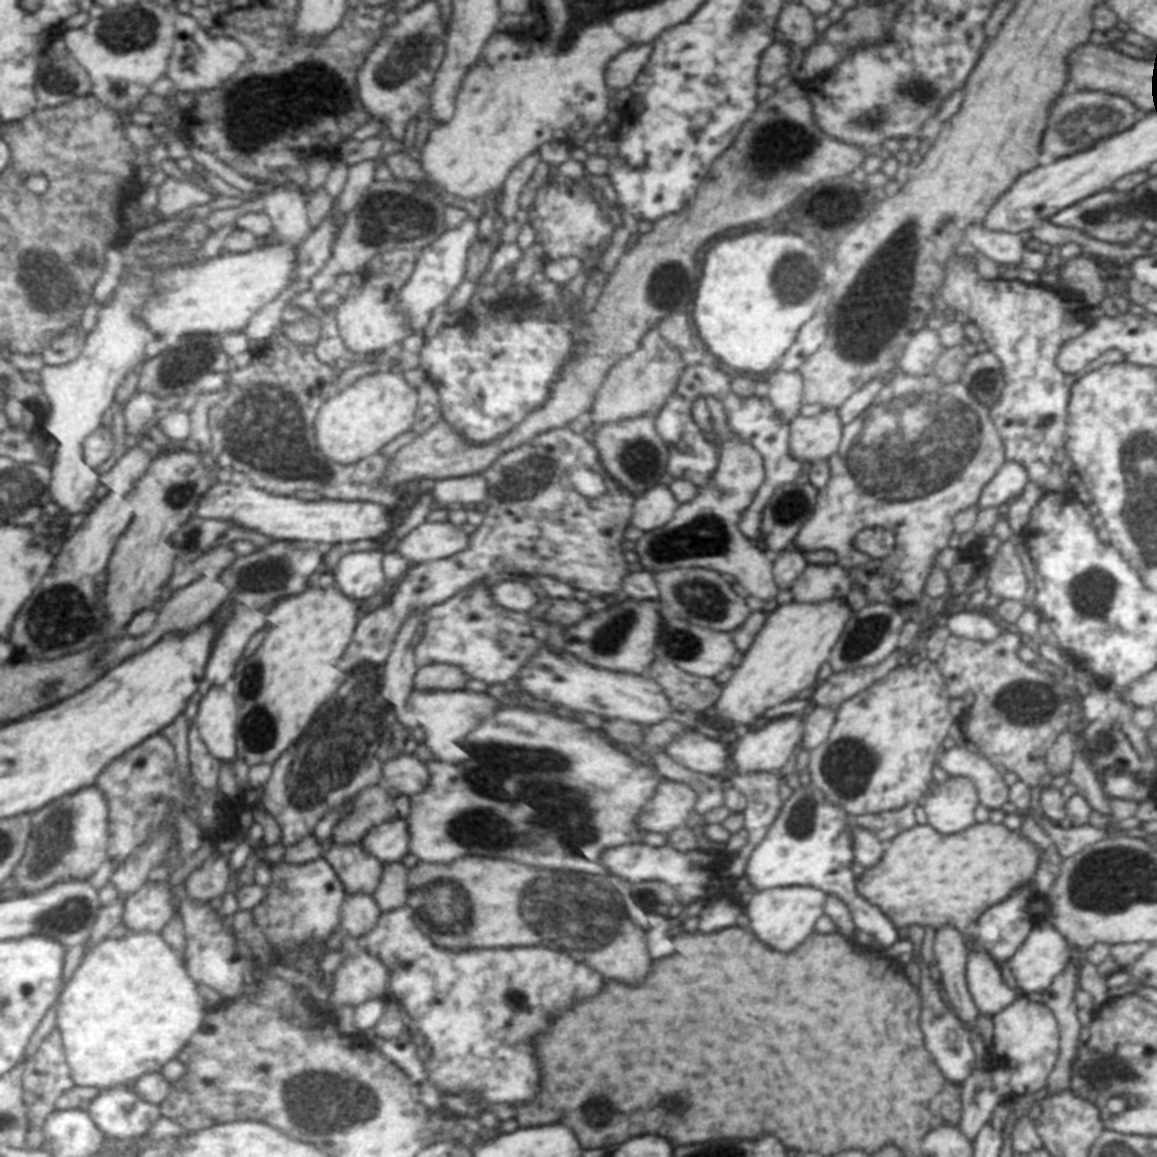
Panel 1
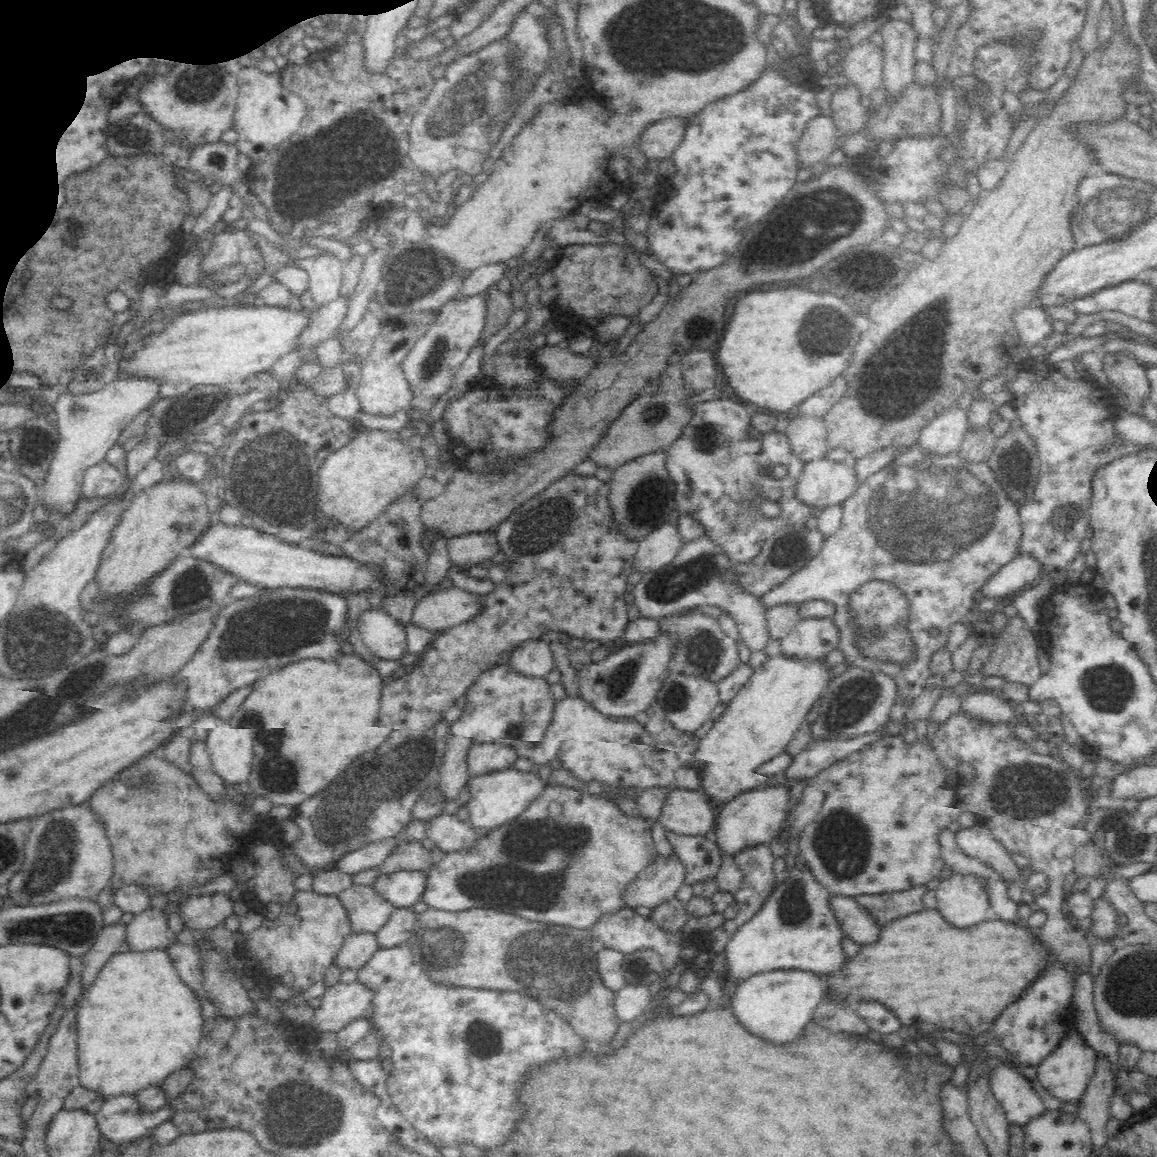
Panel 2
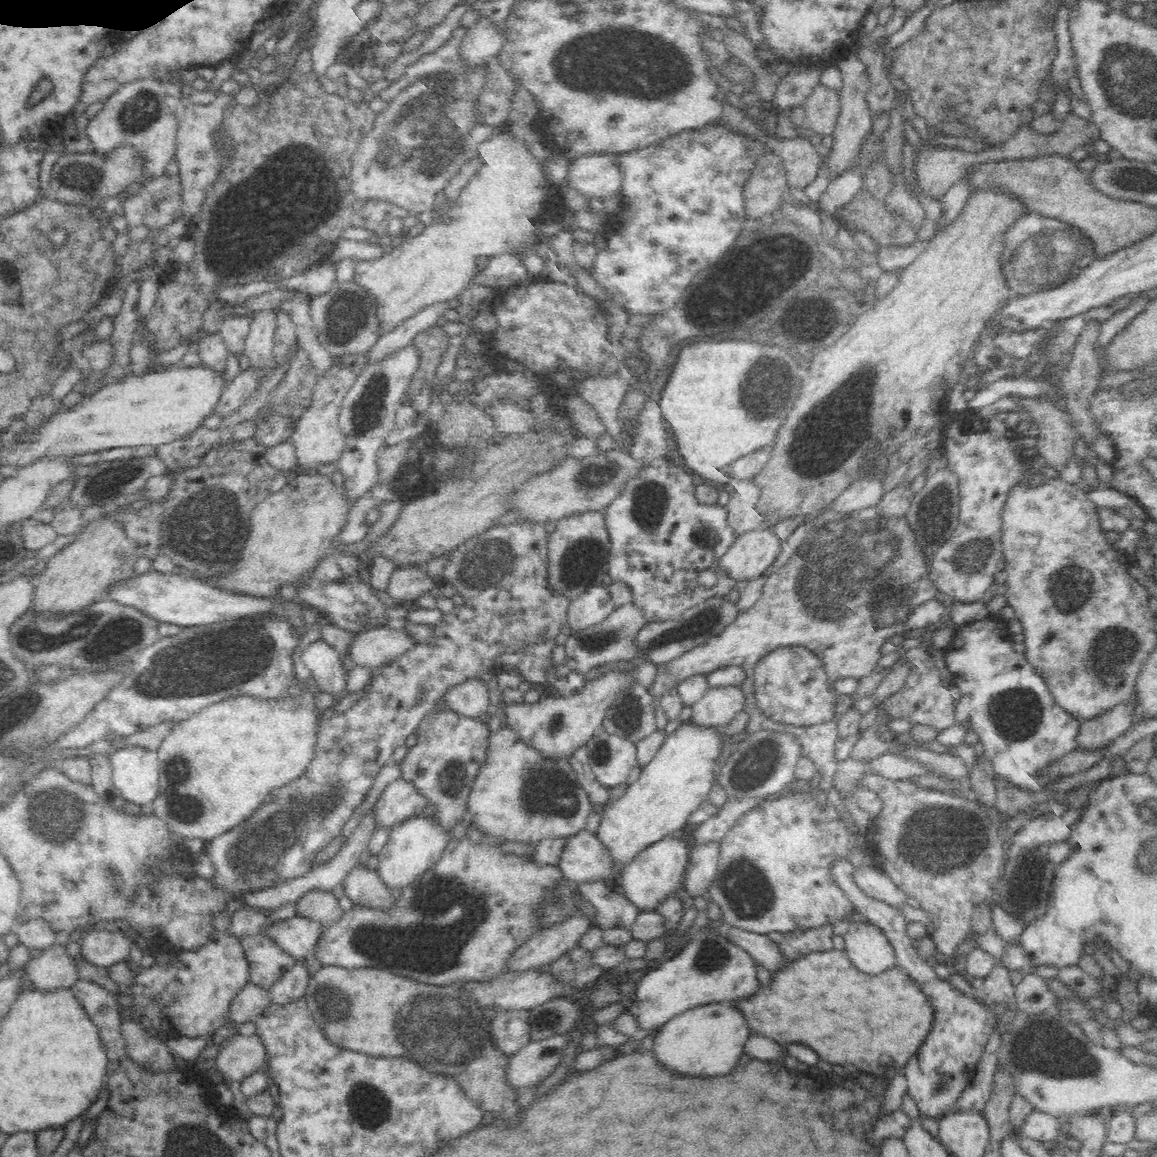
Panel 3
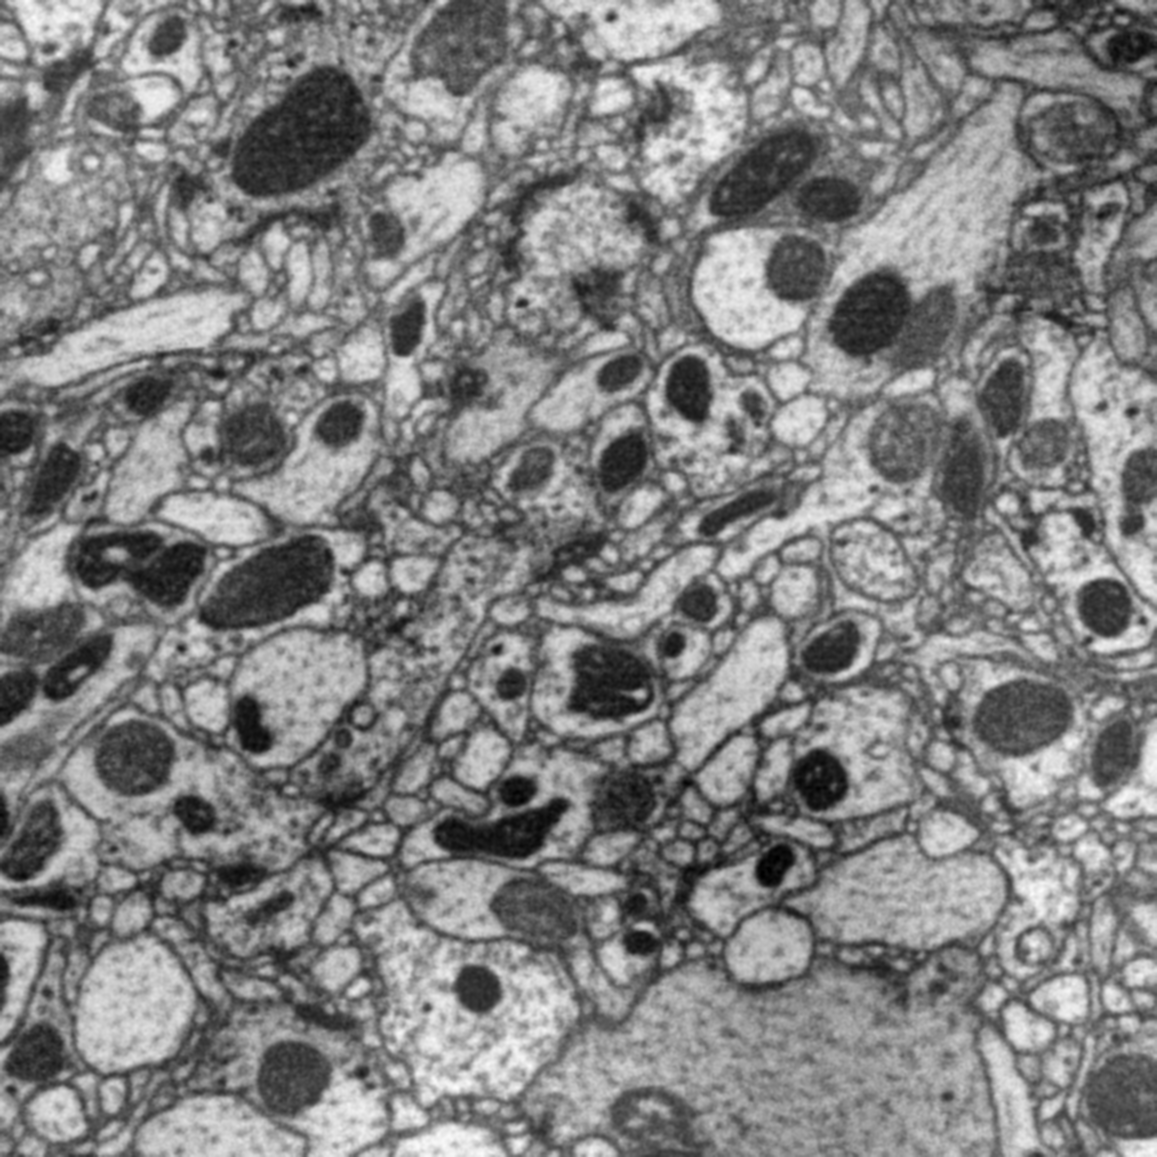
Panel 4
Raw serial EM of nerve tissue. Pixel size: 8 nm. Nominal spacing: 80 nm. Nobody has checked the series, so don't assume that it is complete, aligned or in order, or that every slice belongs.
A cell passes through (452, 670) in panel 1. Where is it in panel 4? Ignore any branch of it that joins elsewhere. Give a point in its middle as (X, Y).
(458, 712)

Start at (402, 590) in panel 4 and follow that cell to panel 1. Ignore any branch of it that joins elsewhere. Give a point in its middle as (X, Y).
(431, 540)

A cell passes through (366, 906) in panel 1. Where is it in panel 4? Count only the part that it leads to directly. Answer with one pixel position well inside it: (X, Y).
(337, 916)

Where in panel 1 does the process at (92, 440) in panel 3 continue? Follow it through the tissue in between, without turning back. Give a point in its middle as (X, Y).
(211, 299)

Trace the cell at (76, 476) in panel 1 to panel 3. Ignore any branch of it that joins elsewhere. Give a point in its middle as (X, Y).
(26, 488)

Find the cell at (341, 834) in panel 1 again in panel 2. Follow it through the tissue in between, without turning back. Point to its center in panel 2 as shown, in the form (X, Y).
(409, 857)

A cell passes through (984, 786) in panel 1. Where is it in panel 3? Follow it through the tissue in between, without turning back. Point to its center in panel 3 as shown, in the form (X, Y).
(873, 882)

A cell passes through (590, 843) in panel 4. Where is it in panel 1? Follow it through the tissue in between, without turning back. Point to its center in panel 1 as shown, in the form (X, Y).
(666, 813)

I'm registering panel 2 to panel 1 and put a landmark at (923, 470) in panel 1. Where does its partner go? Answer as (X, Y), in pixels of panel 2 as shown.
(942, 537)

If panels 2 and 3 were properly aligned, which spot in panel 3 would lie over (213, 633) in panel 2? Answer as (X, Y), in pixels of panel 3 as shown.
(141, 670)

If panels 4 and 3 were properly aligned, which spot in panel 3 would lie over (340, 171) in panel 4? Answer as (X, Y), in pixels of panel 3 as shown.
(306, 253)

